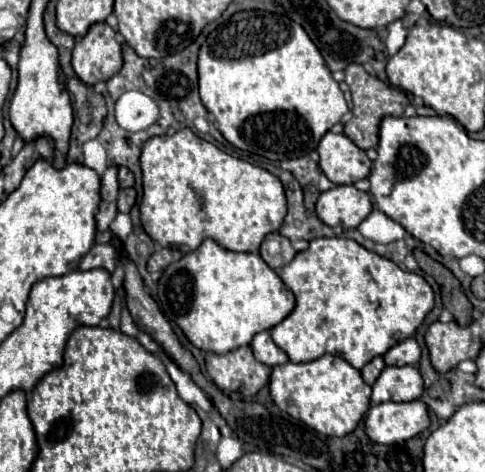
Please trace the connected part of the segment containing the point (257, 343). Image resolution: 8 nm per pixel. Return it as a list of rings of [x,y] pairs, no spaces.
[[[258,332],[254,338],[252,338],[252,352],[254,352],[254,358],[266,366],[278,366],[278,364],[286,364],[288,362],[288,356],[272,342],[270,338],[270,332]]]

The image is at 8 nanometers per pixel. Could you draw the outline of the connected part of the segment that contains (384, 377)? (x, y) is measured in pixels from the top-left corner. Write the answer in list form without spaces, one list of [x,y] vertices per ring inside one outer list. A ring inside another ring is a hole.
[[[386,366],[372,386],[372,404],[380,404],[380,402],[388,402],[388,400],[412,402],[412,400],[418,400],[422,396],[422,390],[424,390],[422,376],[420,376],[416,366]]]

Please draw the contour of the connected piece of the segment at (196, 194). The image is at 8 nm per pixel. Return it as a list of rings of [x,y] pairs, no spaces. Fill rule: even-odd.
[[[182,128],[172,136],[154,136],[150,138],[140,154],[142,168],[142,202],[140,202],[140,220],[144,232],[168,248],[186,248],[188,252],[196,250],[202,240],[210,238],[218,246],[232,252],[252,252],[260,250],[260,244],[266,234],[276,232],[284,220],[286,196],[282,182],[266,172],[264,168],[252,166],[244,160],[238,160],[214,144],[196,136],[190,128]]]

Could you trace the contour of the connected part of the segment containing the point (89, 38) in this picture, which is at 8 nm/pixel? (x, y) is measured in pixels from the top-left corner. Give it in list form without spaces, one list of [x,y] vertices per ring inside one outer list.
[[[106,22],[94,24],[86,36],[76,40],[72,52],[72,68],[76,76],[88,86],[106,82],[120,72],[120,42],[116,40],[116,32]]]

